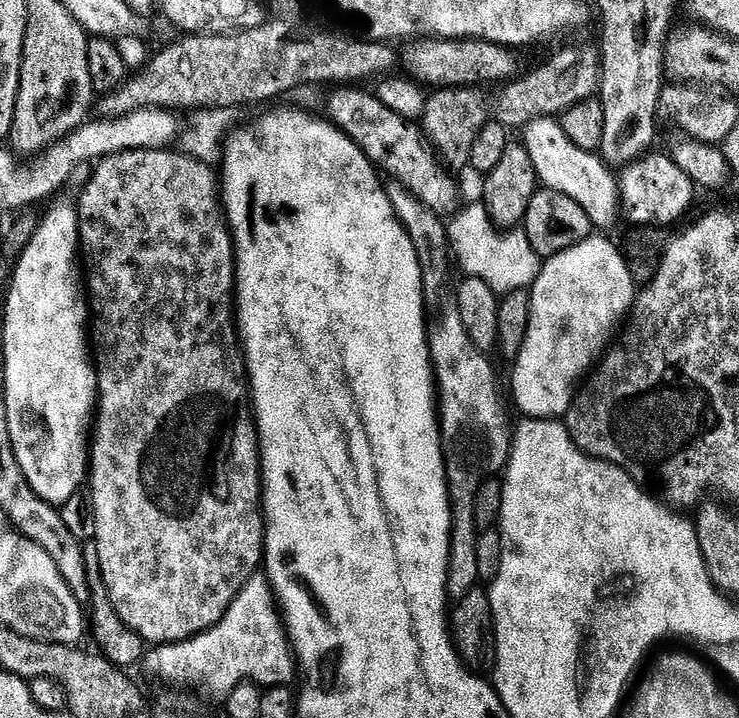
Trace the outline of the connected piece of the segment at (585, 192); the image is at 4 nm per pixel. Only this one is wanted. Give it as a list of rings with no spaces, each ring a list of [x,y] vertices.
[[[553,117],[531,120],[523,126],[521,143],[528,152],[535,168],[537,181],[549,191],[553,191],[577,203],[598,230],[612,227],[620,218],[622,204],[618,180],[604,160],[595,152],[588,152],[570,141],[560,123]]]

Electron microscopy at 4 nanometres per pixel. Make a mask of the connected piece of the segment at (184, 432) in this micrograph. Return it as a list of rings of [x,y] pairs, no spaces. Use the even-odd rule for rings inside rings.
[[[146,150],[145,152],[119,152],[113,156],[106,156],[95,165],[96,173],[88,180],[84,193],[78,203],[78,215],[80,217],[80,250],[82,264],[86,269],[86,295],[90,301],[90,344],[94,349],[94,363],[96,365],[96,379],[98,381],[98,407],[94,413],[94,427],[90,433],[90,471],[86,481],[87,491],[92,491],[92,520],[96,523],[96,541],[94,547],[98,554],[98,562],[102,566],[102,578],[106,590],[110,594],[110,602],[114,610],[137,634],[149,645],[173,644],[179,640],[185,640],[205,632],[210,626],[214,626],[224,616],[229,605],[240,587],[248,579],[255,564],[259,565],[264,551],[264,534],[266,521],[262,511],[262,469],[260,466],[260,441],[258,429],[254,419],[254,408],[250,403],[250,384],[246,379],[246,361],[242,355],[241,345],[238,343],[238,324],[234,319],[234,290],[228,287],[228,280],[236,283],[236,260],[228,260],[228,236],[224,236],[221,228],[225,217],[216,220],[217,214],[222,212],[222,204],[218,199],[218,180],[212,177],[213,169],[202,161],[192,156],[187,156],[180,150]]]

